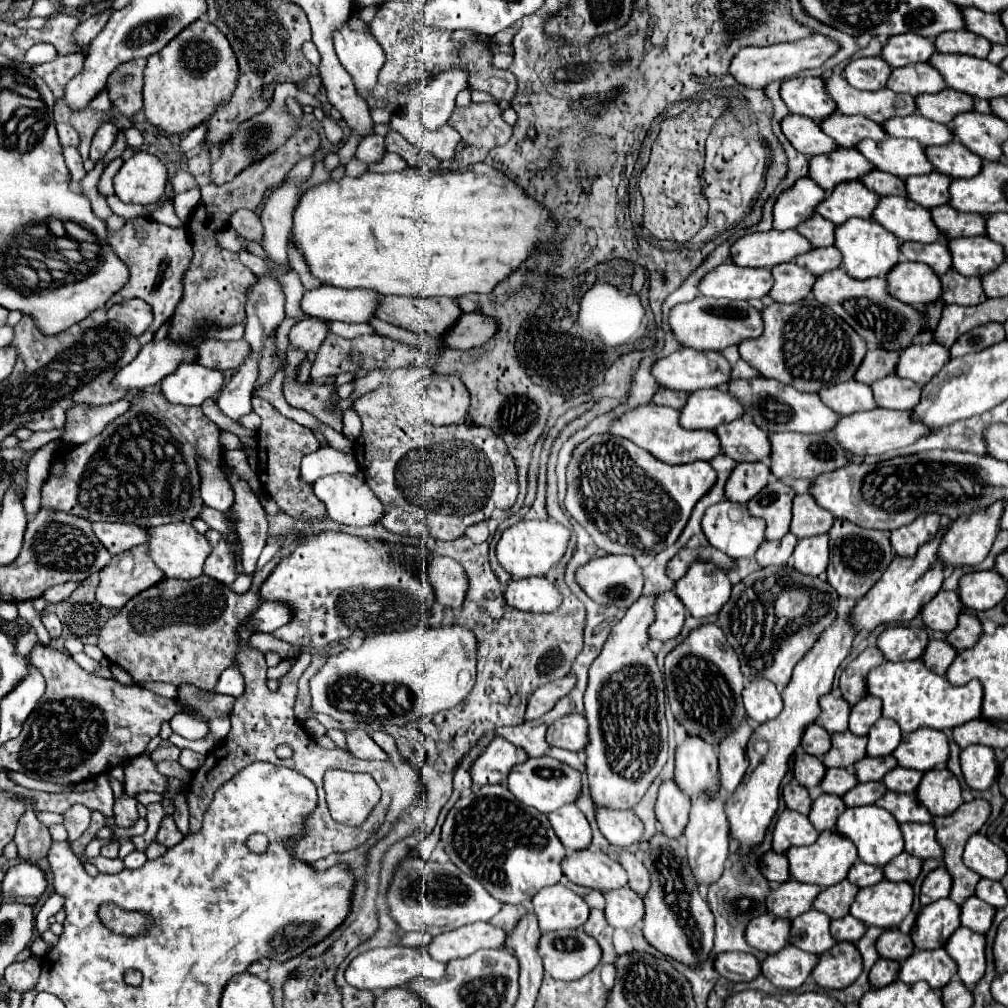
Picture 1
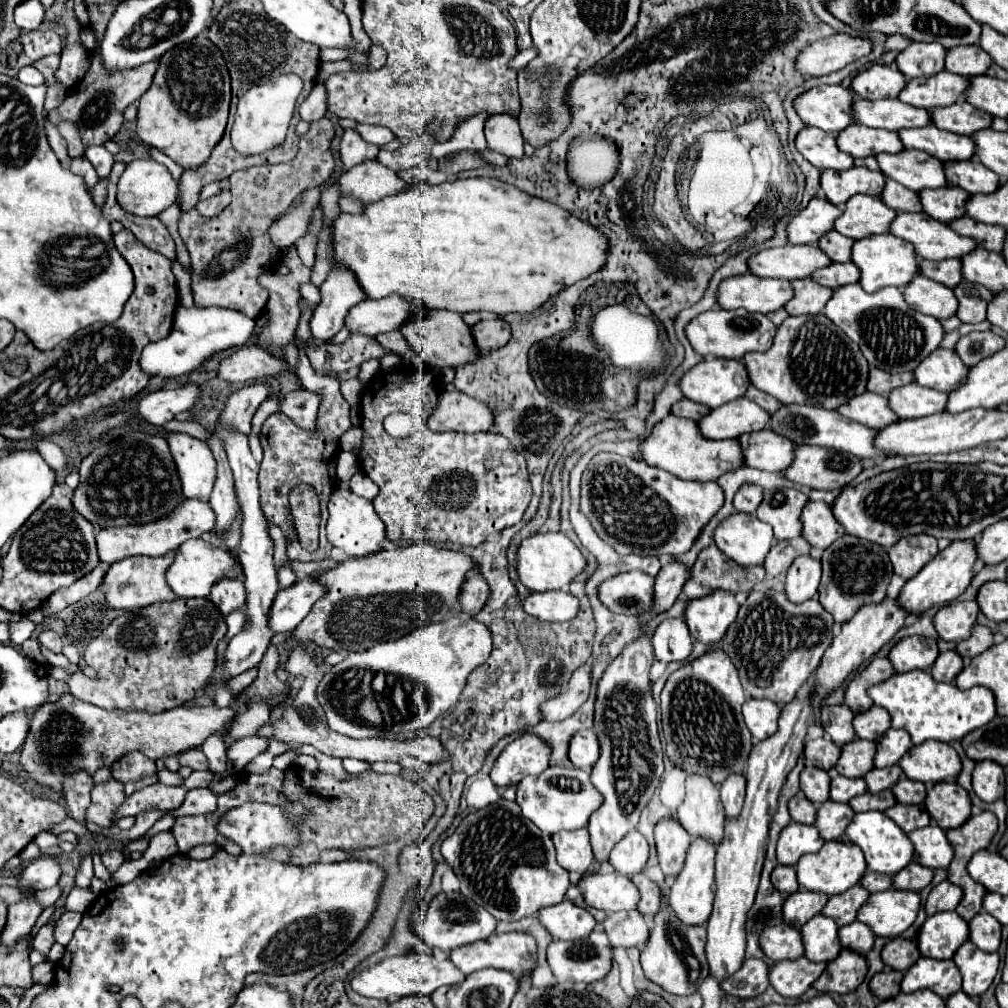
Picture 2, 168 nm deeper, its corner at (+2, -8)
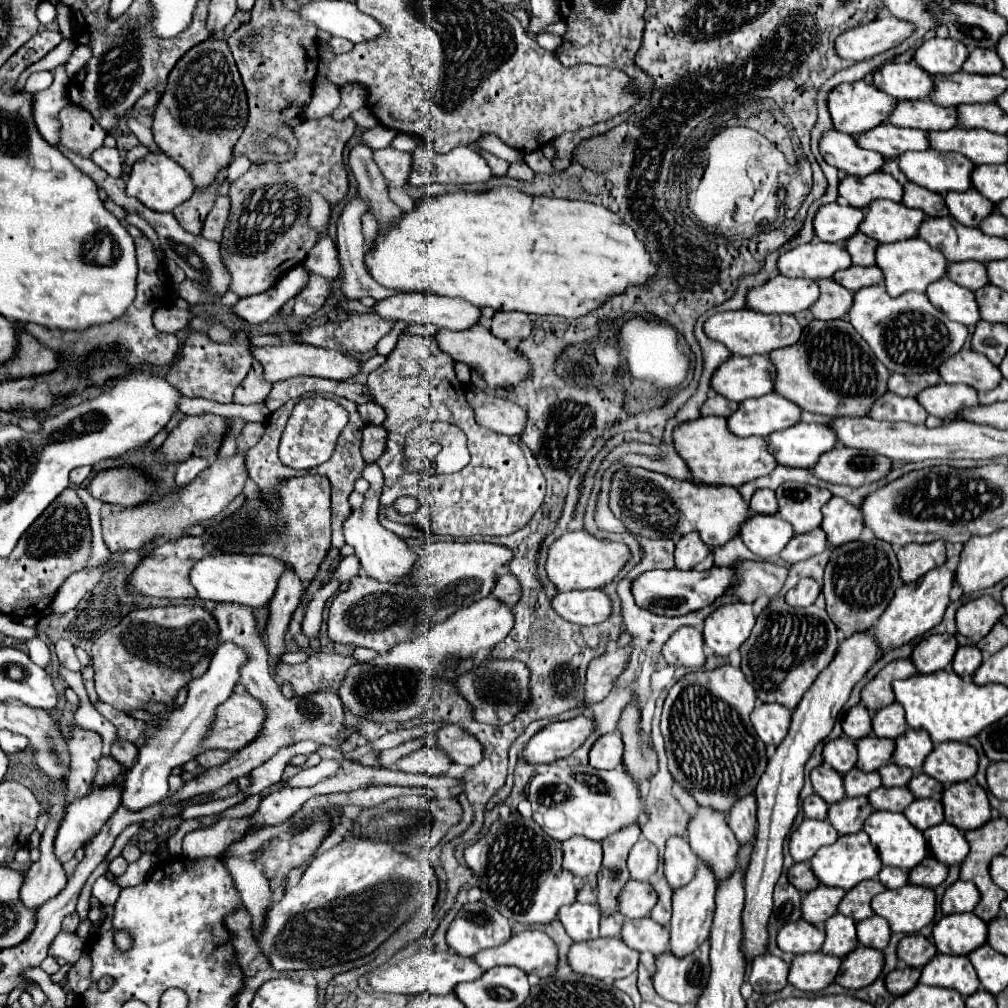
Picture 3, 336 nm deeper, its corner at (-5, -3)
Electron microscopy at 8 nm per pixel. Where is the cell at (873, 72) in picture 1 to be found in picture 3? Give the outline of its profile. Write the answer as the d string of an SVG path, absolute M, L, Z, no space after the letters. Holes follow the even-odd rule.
M888 62L874 72L872 82L896 100L926 98L932 90L932 78L916 62Z

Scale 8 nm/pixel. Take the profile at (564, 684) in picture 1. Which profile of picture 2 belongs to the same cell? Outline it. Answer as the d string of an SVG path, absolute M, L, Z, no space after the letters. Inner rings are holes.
M585 663L573 673L569 685L561 689L561 693L553 701L547 701L541 707L543 717L547 721L563 721L571 717L587 701L589 691L591 691L591 665Z

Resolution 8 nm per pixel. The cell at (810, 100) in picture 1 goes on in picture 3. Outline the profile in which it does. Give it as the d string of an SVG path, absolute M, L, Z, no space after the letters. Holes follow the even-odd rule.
M858 80L852 84L840 84L834 90L830 90L826 96L826 106L828 106L830 118L834 122L834 128L840 132L846 132L850 136L856 136L860 132L866 132L866 130L886 122L894 104L896 104L896 100L892 96L884 94L878 88L872 88L872 84L868 84L864 80Z

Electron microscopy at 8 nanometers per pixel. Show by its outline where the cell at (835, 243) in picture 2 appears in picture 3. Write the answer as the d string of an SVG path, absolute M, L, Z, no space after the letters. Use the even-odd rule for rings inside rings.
M856 232L856 236L850 236L846 242L844 242L844 248L848 250L850 258L854 264L858 266L874 266L874 250L876 250L878 242L868 238L866 234L862 232Z

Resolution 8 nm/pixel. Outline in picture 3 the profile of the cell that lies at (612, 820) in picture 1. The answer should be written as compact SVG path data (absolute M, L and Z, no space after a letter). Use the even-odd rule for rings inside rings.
M638 840L628 856L630 878L648 882L656 868L658 868L658 848L648 840Z

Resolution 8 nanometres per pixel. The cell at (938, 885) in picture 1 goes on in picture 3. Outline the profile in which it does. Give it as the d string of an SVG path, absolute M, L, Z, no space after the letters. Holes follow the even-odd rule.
M956 880L950 888L946 888L942 896L942 912L944 914L954 914L954 912L972 912L974 906L980 900L978 888L974 888L972 882L962 882Z

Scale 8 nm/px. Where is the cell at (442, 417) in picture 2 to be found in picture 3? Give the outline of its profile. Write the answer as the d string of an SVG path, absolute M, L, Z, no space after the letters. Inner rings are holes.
M470 388L466 396L468 396L468 402L472 404L476 422L480 426L508 436L522 434L526 412L518 404L514 404L508 398L490 396L480 388Z

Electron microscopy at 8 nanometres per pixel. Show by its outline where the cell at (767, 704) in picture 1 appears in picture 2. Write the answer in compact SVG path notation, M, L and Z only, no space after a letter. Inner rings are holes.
M749 699L743 705L743 717L745 725L749 727L751 735L759 741L771 737L777 731L777 719L779 719L779 707L773 701L765 699Z

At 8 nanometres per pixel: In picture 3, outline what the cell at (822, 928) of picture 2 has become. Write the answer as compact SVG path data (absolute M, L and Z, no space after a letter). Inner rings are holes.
M834 914L824 922L824 944L822 952L832 954L832 956L846 956L858 946L856 940L856 922L850 916L844 914Z

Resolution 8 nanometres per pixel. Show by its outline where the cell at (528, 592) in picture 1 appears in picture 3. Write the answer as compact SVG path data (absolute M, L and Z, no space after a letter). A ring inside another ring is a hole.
M602 590L558 592L550 604L558 616L582 626L604 622L610 616L610 600Z

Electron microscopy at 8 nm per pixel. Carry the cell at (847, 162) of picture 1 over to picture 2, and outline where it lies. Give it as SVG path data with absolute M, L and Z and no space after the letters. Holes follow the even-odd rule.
M853 167L845 173L827 169L821 173L821 187L833 205L845 205L857 193L879 197L885 187L885 175L867 167Z

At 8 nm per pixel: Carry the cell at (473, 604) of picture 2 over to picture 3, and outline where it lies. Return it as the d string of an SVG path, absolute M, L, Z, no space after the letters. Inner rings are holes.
M502 574L498 576L494 588L492 588L492 596L500 602L504 602L506 606L514 606L520 598L520 584L512 574Z

